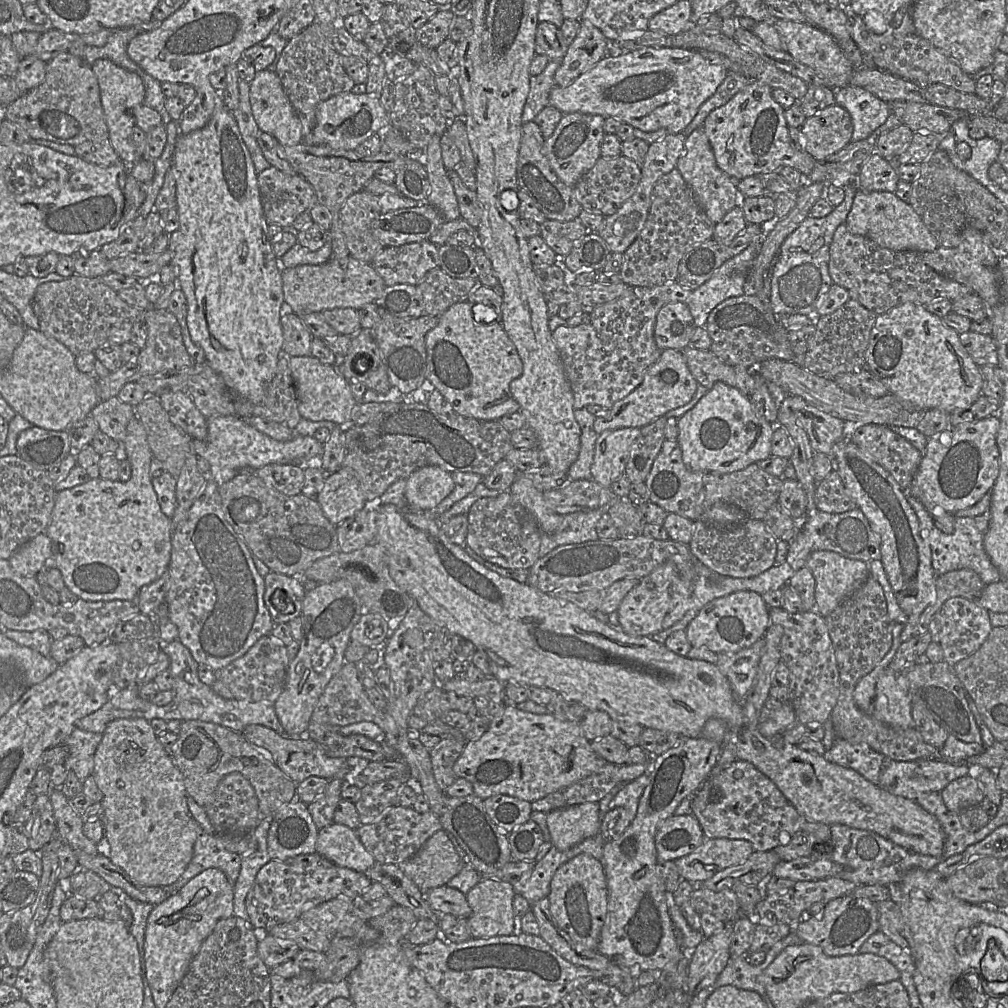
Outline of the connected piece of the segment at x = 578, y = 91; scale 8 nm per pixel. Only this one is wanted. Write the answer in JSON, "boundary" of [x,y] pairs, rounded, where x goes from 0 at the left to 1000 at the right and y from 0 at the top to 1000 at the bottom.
{"boundary":[[[638,47],[614,55],[602,55],[563,85],[550,86],[545,94],[545,104],[559,113],[574,111],[608,116],[639,131],[660,128],[663,132],[673,133],[688,119],[694,105],[709,92],[721,73],[718,65],[704,62],[691,50]]]}

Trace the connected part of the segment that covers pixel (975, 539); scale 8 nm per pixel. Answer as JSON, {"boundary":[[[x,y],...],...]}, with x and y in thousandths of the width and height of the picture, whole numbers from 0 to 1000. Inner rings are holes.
{"boundary":[[[899,488],[899,494],[910,512],[915,536],[923,543],[925,561],[930,571],[945,565],[962,564],[972,571],[976,580],[993,575],[990,564],[985,561],[976,544],[976,532],[981,523],[979,509],[966,513],[947,513],[946,527],[938,530],[929,523],[922,507],[912,496],[902,488]]]}

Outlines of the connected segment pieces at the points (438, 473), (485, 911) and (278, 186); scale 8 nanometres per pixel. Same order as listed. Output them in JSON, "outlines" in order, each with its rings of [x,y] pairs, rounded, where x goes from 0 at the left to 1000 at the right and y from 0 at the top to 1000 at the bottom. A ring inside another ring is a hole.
{"outlines":[[[[421,462],[404,475],[402,493],[408,505],[427,506],[450,485],[448,470],[435,462]]],[[[478,871],[462,887],[467,908],[464,916],[468,931],[505,929],[511,923],[510,878]]],[[[269,165],[255,173],[255,178],[261,210],[266,222],[286,226],[296,213],[308,209],[315,201],[310,185],[297,173],[286,174]]]]}

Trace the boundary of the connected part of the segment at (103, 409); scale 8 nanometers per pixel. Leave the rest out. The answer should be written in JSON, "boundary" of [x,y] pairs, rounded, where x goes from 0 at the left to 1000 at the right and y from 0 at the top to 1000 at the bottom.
{"boundary":[[[113,393],[95,402],[89,412],[100,429],[121,440],[125,433],[126,422],[135,410],[133,403]]]}

